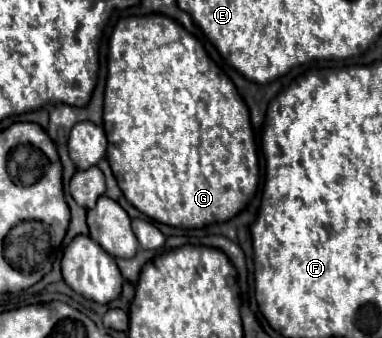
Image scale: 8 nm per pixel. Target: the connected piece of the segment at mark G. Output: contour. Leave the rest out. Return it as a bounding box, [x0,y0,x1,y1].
[104,16,258,228]

